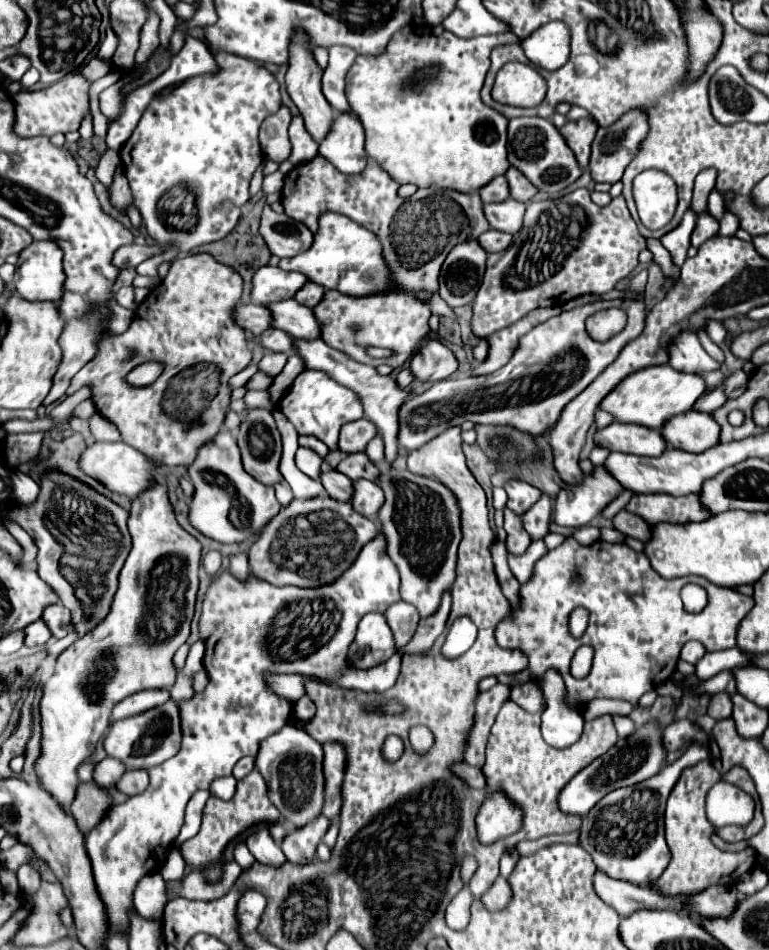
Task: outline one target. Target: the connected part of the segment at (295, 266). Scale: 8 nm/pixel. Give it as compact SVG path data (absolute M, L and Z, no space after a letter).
M334 211L320 215L320 231L314 235L314 245L306 253L280 259L280 267L300 271L324 289L336 289L346 295L366 295L386 289L386 265L382 265L382 247L376 235Z

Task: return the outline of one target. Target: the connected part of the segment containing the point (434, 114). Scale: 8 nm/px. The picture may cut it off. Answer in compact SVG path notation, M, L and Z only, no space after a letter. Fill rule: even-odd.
M406 25L406 29L398 31L394 35L394 41L390 41L386 53L382 53L382 57L364 57L364 55L358 55L354 65L350 67L348 75L346 75L346 99L350 103L350 109L358 115L358 119L362 121L364 125L364 131L366 131L366 153L370 159L378 161L378 165L382 165L382 169L388 169L388 173L402 185L402 183L414 183L418 187L442 187L442 189L456 189L456 191L462 191L462 193L474 193L478 191L480 187L484 187L488 181L492 181L494 177L498 175L504 175L506 169L510 167L508 159L506 159L506 137L508 137L508 119L482 103L482 97L480 97L480 89L484 85L484 77L490 69L490 53L494 47L498 45L510 45L514 43L514 33L510 33L512 39L504 39L502 35L486 35L486 37L476 37L476 39L462 39L462 37L454 37L454 33L442 29L442 25ZM428 67L438 67L438 73L434 79L430 81L424 81L424 79L418 79L418 71L424 71Z

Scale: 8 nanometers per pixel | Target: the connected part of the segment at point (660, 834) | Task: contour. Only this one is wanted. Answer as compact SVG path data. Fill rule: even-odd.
M690 745L680 759L666 765L666 769L654 777L638 785L616 789L590 809L590 813L582 819L580 845L592 855L598 871L612 879L624 879L638 885L648 885L648 881L662 875L670 861L670 851L664 841L666 799L682 771L704 759L708 759L706 745Z

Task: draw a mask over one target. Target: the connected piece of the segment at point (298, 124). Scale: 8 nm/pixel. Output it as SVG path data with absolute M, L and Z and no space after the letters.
M294 117L292 119L292 123L290 123L290 141L292 141L292 155L290 155L290 159L294 161L294 165L310 161L318 153L318 145L308 135L302 117Z

